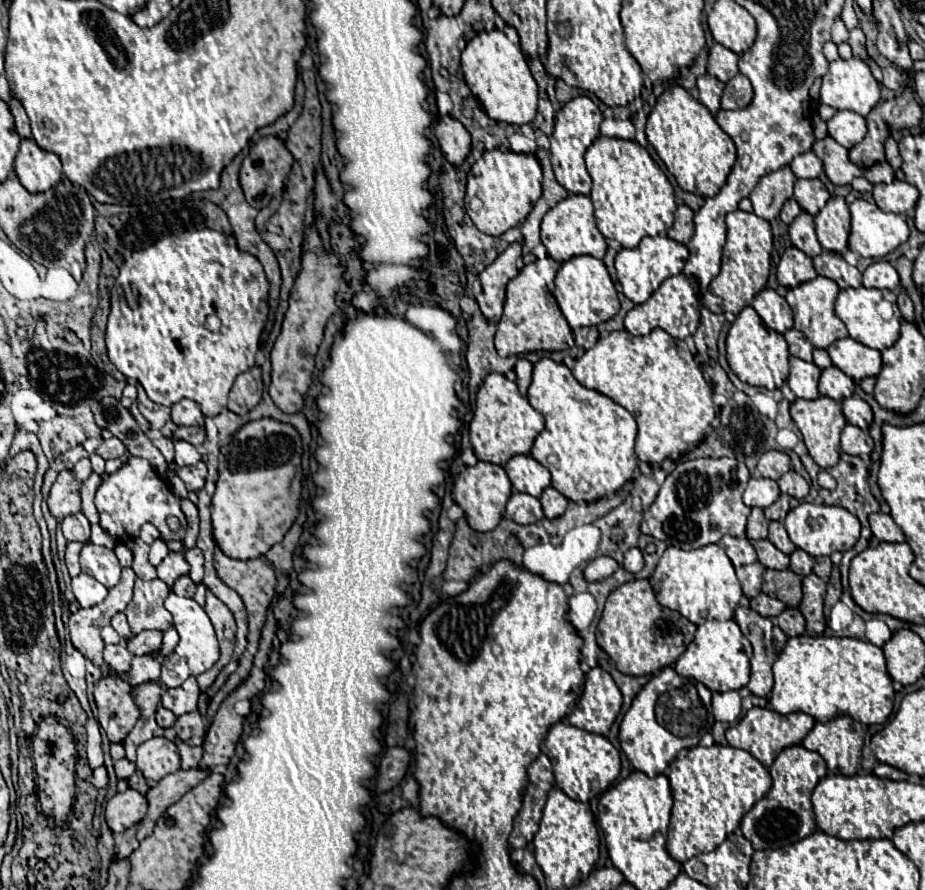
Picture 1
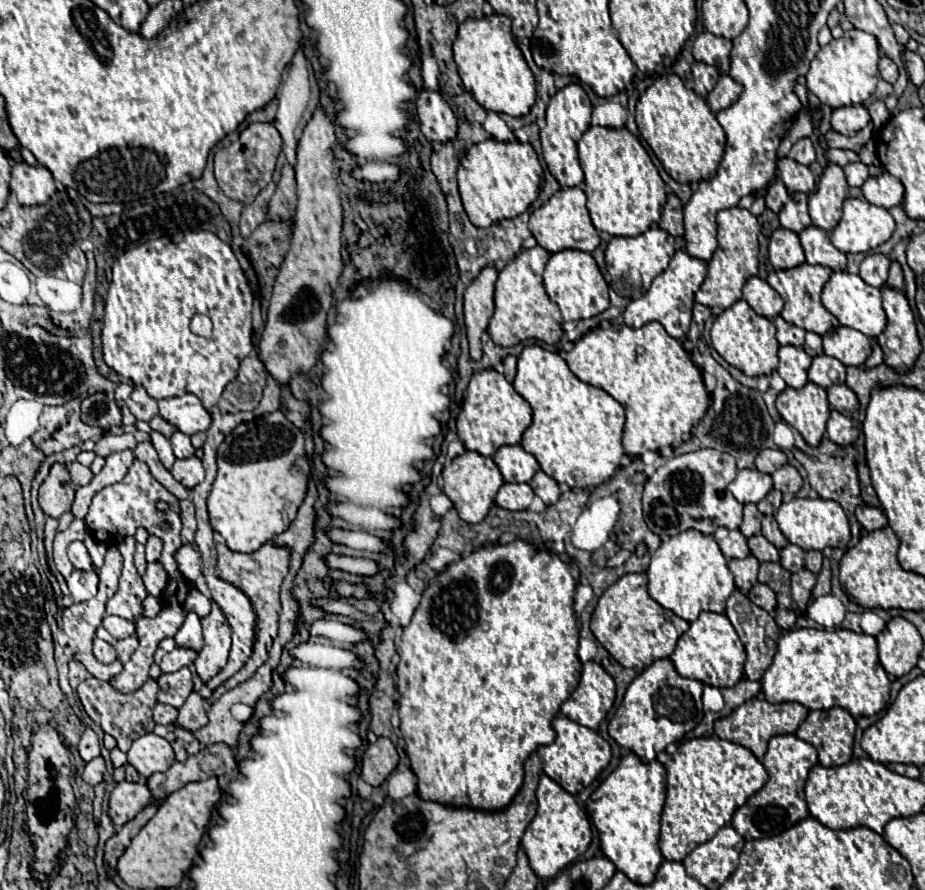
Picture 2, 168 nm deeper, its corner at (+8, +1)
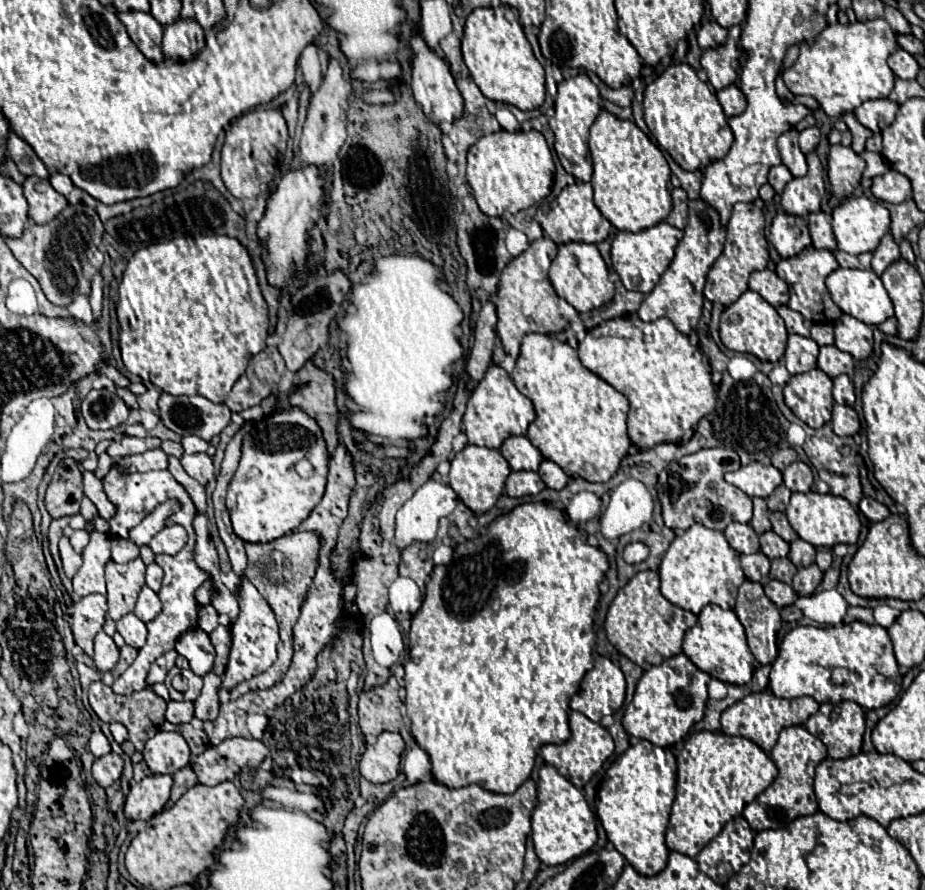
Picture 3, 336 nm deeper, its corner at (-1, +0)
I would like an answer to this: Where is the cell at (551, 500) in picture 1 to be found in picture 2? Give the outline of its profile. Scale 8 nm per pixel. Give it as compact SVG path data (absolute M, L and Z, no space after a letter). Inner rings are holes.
M537 471L533 475L533 479L529 481L529 485L535 491L535 495L543 499L545 505L553 505L559 499L559 485L557 485L557 481L553 477L545 475L543 471Z

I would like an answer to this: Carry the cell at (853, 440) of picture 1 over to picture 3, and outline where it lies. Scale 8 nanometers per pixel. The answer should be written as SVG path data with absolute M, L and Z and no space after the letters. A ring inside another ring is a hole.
M834 404L832 412L832 430L838 436L854 436L860 432L860 418L854 408Z

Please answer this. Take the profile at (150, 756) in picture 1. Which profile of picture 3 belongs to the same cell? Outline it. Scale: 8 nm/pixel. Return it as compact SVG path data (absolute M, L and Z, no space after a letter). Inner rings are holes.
M160 730L144 746L144 762L152 774L174 774L176 770L188 766L192 754L186 740L176 732Z

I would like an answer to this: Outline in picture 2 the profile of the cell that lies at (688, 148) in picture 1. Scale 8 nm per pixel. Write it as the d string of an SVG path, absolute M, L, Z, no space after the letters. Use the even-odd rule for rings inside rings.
M665 75L653 81L637 101L637 127L665 171L679 183L713 177L725 151L725 131L713 111L695 91L687 89L679 75Z

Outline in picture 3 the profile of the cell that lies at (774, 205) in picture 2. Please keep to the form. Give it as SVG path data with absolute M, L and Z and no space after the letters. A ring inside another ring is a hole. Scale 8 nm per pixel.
M784 164L774 166L774 168L770 170L770 174L768 174L768 184L776 190L776 194L782 194L784 186L786 186L790 180L792 180L792 174L788 172L788 168L786 168Z

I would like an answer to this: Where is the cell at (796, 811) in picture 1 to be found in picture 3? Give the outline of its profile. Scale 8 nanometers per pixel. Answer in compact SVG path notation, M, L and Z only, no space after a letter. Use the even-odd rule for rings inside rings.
M790 726L780 732L776 746L770 752L772 762L778 768L776 780L754 800L746 806L742 816L750 824L754 832L762 830L778 830L788 826L800 816L810 816L818 812L818 802L814 796L814 770L826 758L826 746L820 738L812 736L804 726Z

